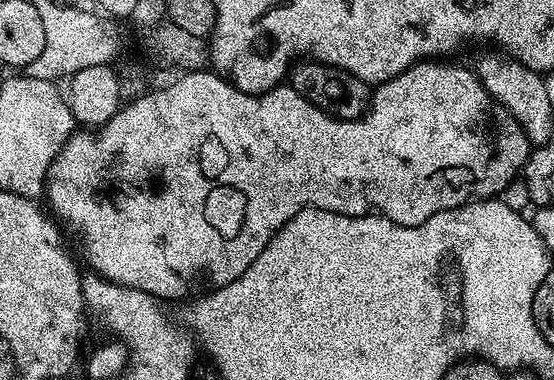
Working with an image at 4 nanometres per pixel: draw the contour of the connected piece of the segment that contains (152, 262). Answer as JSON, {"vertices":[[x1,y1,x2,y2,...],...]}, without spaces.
{"vertices":[[423,60,412,64,392,80,379,82,373,87,370,105,360,118,339,118,315,104,310,98,300,96,288,84,274,87,263,94,240,92,231,82,213,69,187,70,177,75,175,82,159,90,147,89,138,97,118,109,114,116,94,132,75,132,64,144,47,172,44,198,50,201,48,210,67,231,75,230,82,241,86,262,99,279,127,290,142,290,155,300,162,298,186,298,203,292,219,290,224,284,232,284,264,252,264,248,276,236,276,232,296,212,301,210,327,210,348,216,360,216,377,211,379,215,401,226,424,224,436,212,466,206,469,202,481,202,498,198,502,189,519,177,522,165,532,149,526,133,505,108,495,103,494,97,482,86,473,69,453,66,450,60]]}

